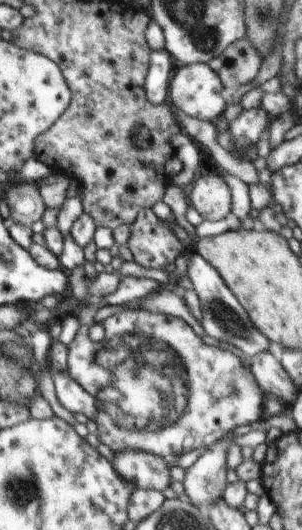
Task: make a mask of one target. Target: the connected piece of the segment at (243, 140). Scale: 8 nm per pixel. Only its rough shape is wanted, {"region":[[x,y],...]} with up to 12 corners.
{"region":[[243,109],[229,123],[238,158],[257,144],[270,114],[265,109]]}

